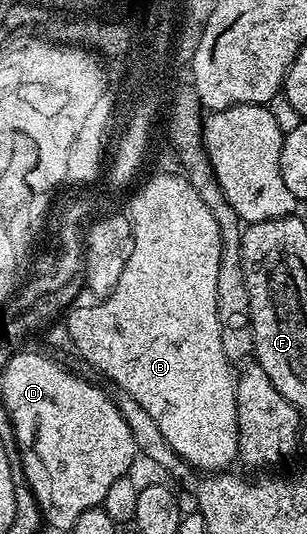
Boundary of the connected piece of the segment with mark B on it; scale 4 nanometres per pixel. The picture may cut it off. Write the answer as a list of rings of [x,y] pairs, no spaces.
[[[162,173],[159,177],[154,177],[134,198],[130,201],[128,216],[133,225],[135,246],[132,248],[132,255],[129,256],[127,266],[124,267],[123,274],[115,290],[106,298],[99,300],[92,305],[76,305],[65,314],[66,333],[74,340],[74,349],[91,365],[94,369],[99,369],[103,373],[106,381],[118,384],[152,415],[152,420],[156,422],[156,427],[160,427],[160,435],[168,439],[168,447],[176,451],[182,460],[186,462],[191,470],[202,469],[207,474],[226,471],[238,457],[238,416],[236,415],[236,395],[234,387],[236,384],[235,374],[230,374],[231,362],[227,361],[224,355],[224,347],[220,344],[220,323],[216,315],[216,271],[220,271],[220,251],[222,250],[222,240],[220,239],[220,227],[216,227],[216,219],[212,219],[212,211],[204,207],[204,199],[196,195],[196,191],[191,187],[185,176],[174,173]]]

